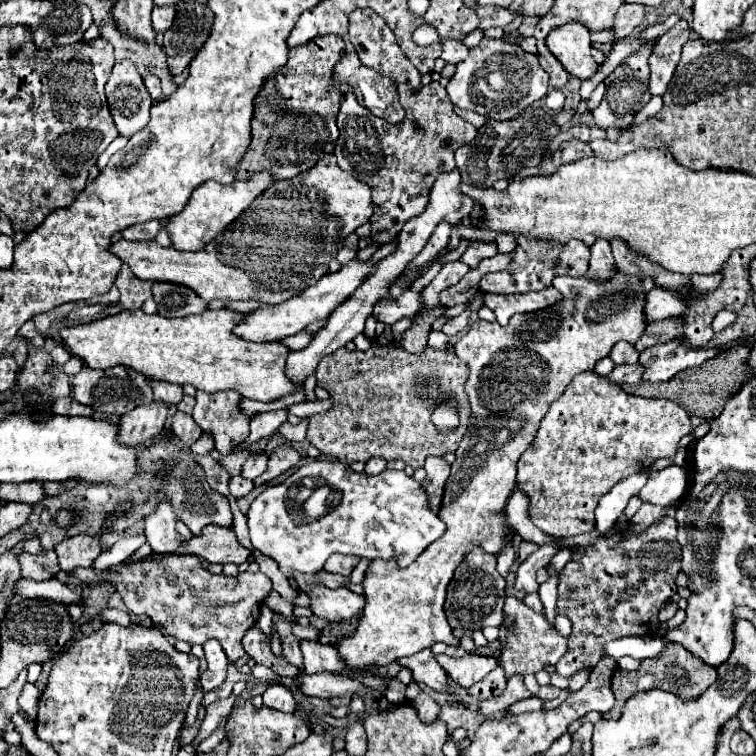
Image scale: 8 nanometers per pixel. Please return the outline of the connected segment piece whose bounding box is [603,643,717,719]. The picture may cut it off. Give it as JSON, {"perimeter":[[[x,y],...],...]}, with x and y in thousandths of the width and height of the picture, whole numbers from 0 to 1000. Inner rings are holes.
{"perimeter":[[[885,851],[882,858],[877,858],[877,864],[872,864],[864,872],[848,872],[848,880],[843,888],[824,888],[824,885],[813,885],[811,896],[808,896],[808,911],[813,919],[813,935],[800,943],[800,951],[816,951],[821,946],[821,935],[827,933],[827,927],[840,919],[843,914],[858,914],[864,909],[877,911],[877,914],[888,914],[893,919],[898,919],[901,925],[917,925],[925,922],[925,917],[930,917],[938,906],[943,906],[948,898],[948,885],[933,880],[925,869],[917,869],[911,861],[906,861],[901,853],[896,851]]]}

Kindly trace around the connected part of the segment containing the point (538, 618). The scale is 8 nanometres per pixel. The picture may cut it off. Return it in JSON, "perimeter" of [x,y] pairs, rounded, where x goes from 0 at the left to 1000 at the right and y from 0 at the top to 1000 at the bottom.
{"perimeter":[[[668,790],[668,816],[681,824],[681,832],[671,832],[668,853],[663,858],[660,880],[668,885],[668,896],[697,893],[718,888],[724,880],[734,880],[750,861],[750,845],[737,837],[737,832],[724,821],[718,811],[708,811],[684,790]]]}

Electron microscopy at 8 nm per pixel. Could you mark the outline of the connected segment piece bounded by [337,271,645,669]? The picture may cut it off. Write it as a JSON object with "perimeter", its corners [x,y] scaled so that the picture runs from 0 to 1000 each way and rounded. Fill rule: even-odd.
{"perimeter":[[[816,358],[808,372],[784,374],[774,366],[758,369],[753,364],[745,364],[734,366],[731,377],[739,380],[747,393],[742,401],[721,411],[679,417],[671,433],[663,433],[657,425],[647,427],[631,422],[620,433],[620,438],[602,454],[604,472],[620,483],[620,504],[615,509],[615,517],[620,522],[620,536],[626,546],[623,565],[618,567],[607,594],[602,597],[604,610],[597,618],[597,631],[589,642],[586,668],[581,676],[583,689],[589,689],[591,694],[591,702],[586,705],[586,710],[573,716],[573,721],[567,721],[567,726],[562,726],[562,731],[557,731],[552,742],[546,742],[536,753],[528,753],[520,742],[507,739],[496,739],[488,745],[480,766],[480,784],[485,792],[480,816],[475,819],[467,843],[451,845],[446,856],[462,885],[478,885],[485,880],[509,882],[525,869],[546,866],[557,858],[570,856],[578,848],[602,856],[607,853],[607,845],[597,837],[597,829],[586,811],[591,774],[599,766],[599,758],[612,742],[615,731],[620,731],[623,726],[636,724],[639,729],[660,734],[668,724],[671,708],[676,702],[668,687],[668,668],[681,647],[684,610],[689,599],[705,586],[702,581],[708,578],[716,554],[726,544],[726,536],[745,522],[747,512],[758,504],[761,496],[771,491],[784,491],[787,480],[803,472],[816,451],[832,451],[835,456],[840,456],[843,448],[851,443],[853,388],[848,385],[845,366],[829,366],[827,361]]]}

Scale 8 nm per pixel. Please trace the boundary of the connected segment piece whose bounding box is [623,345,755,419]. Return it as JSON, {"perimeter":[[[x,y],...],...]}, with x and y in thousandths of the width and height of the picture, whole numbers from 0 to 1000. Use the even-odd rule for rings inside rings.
{"perimeter":[[[970,456],[954,467],[948,467],[943,475],[933,478],[925,485],[911,485],[901,493],[896,493],[896,499],[885,501],[885,504],[872,504],[872,507],[843,507],[843,509],[824,509],[824,517],[837,520],[837,522],[848,522],[848,525],[880,525],[893,530],[896,536],[901,536],[911,549],[919,552],[930,552],[930,554],[943,554],[948,552],[959,533],[993,501],[999,499],[999,493],[991,493],[988,485],[988,475],[991,475],[991,462],[985,456]]]}

